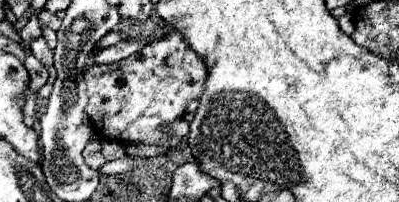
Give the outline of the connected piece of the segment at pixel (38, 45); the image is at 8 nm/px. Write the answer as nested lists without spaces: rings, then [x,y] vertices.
[[[43,36],[35,38],[35,40],[33,40],[31,44],[29,44],[29,48],[31,48],[31,52],[33,52],[33,56],[35,56],[37,60],[41,60],[43,64],[47,64],[47,66],[49,66],[49,82],[53,84],[53,82],[55,82],[55,68],[53,68],[53,52],[49,50],[47,42],[43,40]]]

